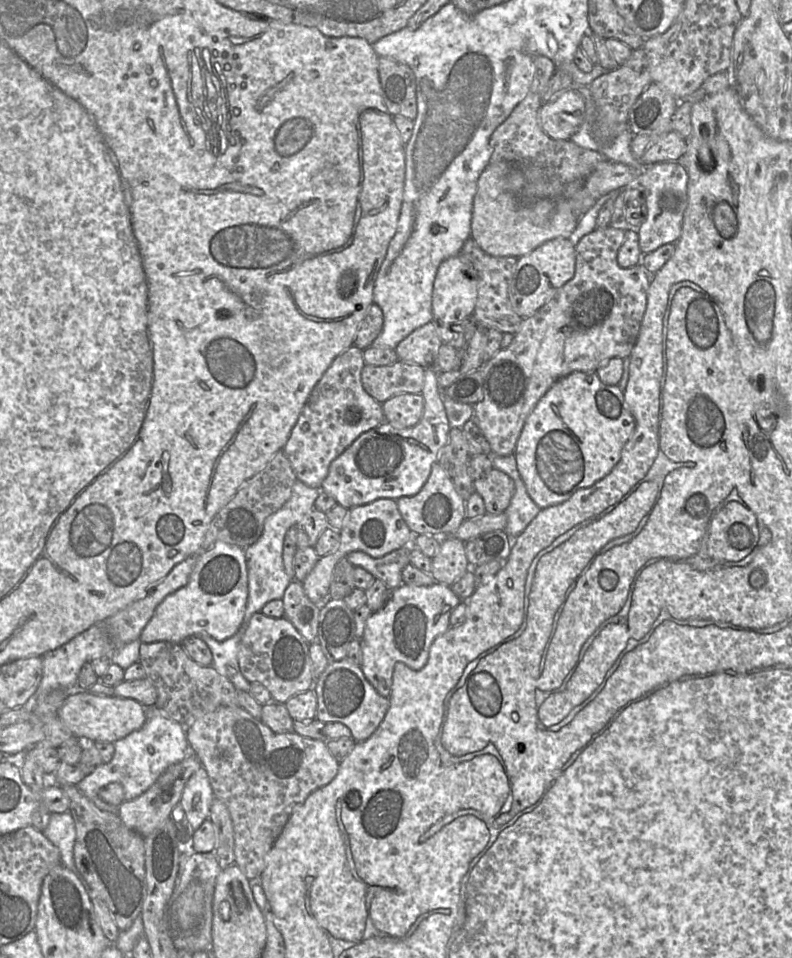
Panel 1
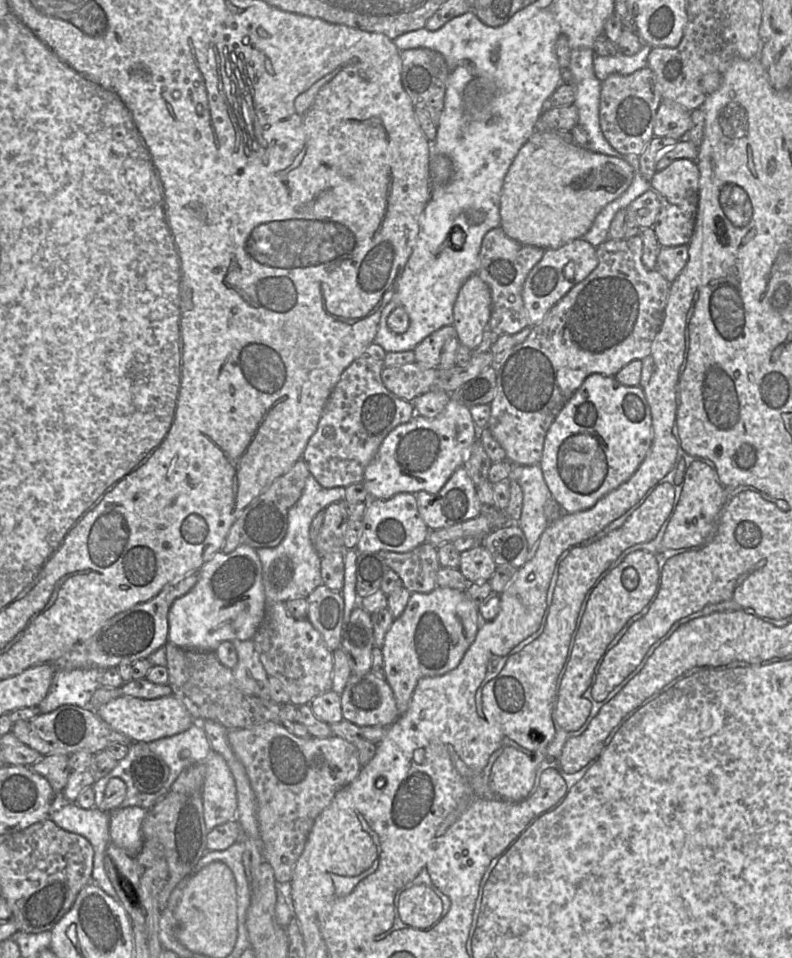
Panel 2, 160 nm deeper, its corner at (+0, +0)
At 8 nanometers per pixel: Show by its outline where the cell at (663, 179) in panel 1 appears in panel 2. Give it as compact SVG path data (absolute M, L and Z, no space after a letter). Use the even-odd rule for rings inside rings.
M676 159L668 167L657 171L649 184L660 200L660 212L653 225L661 247L688 245L695 228L699 202L699 168L696 160Z

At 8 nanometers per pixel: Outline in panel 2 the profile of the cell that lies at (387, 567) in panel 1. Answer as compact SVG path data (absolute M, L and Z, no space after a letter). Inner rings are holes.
M425 542L405 553L379 551L386 564L411 593L429 593L438 588L436 575L441 567L437 549Z

